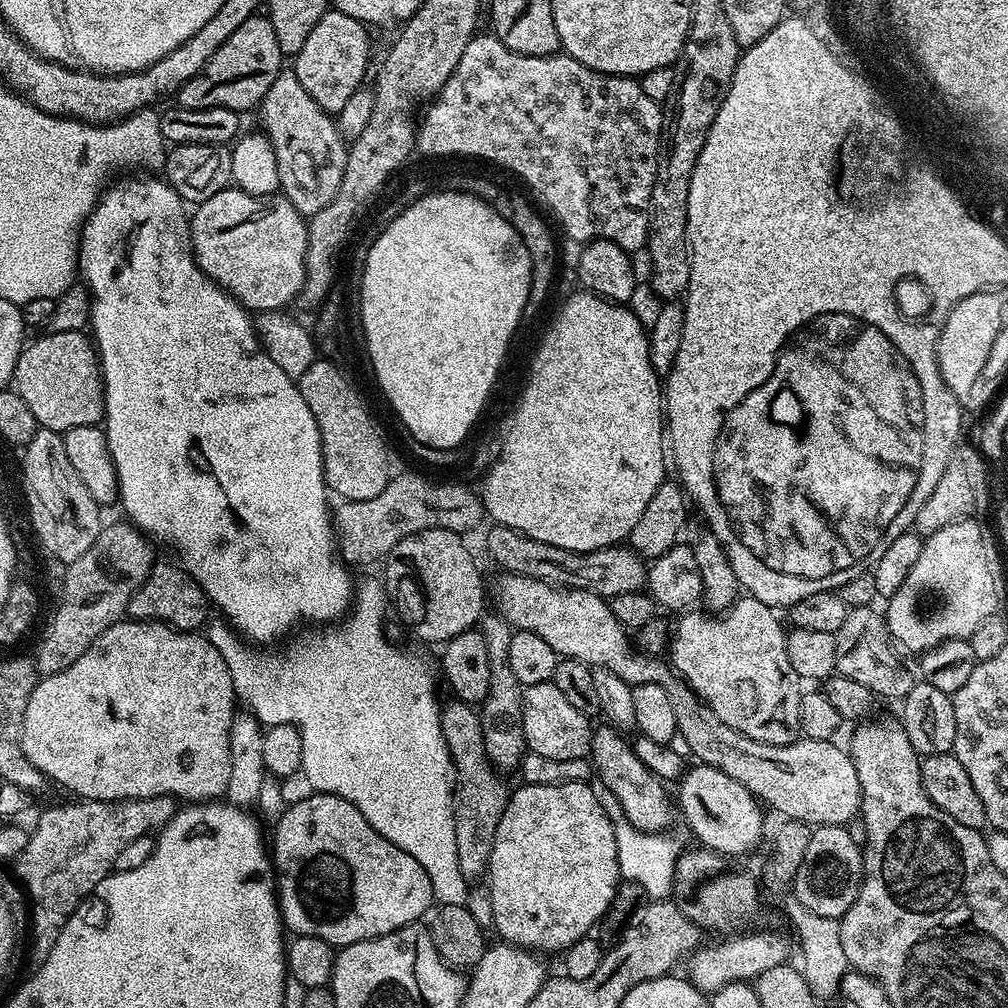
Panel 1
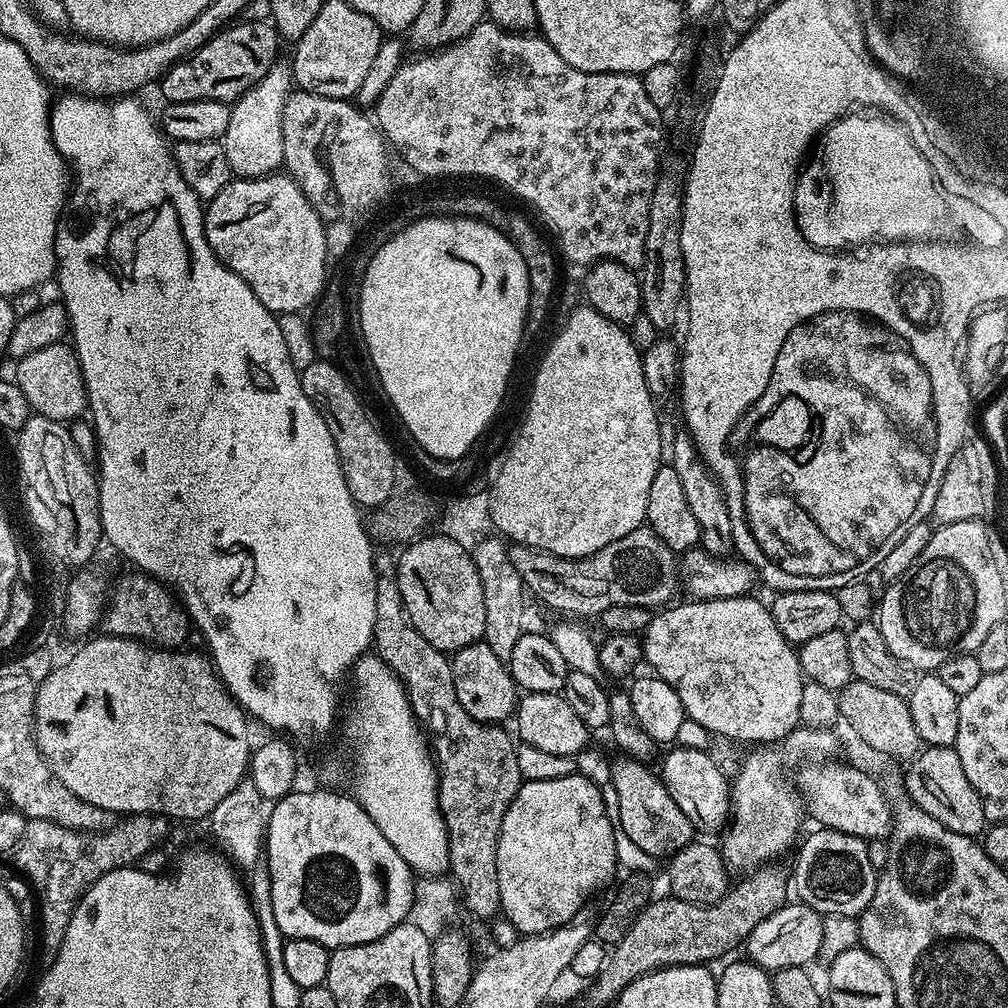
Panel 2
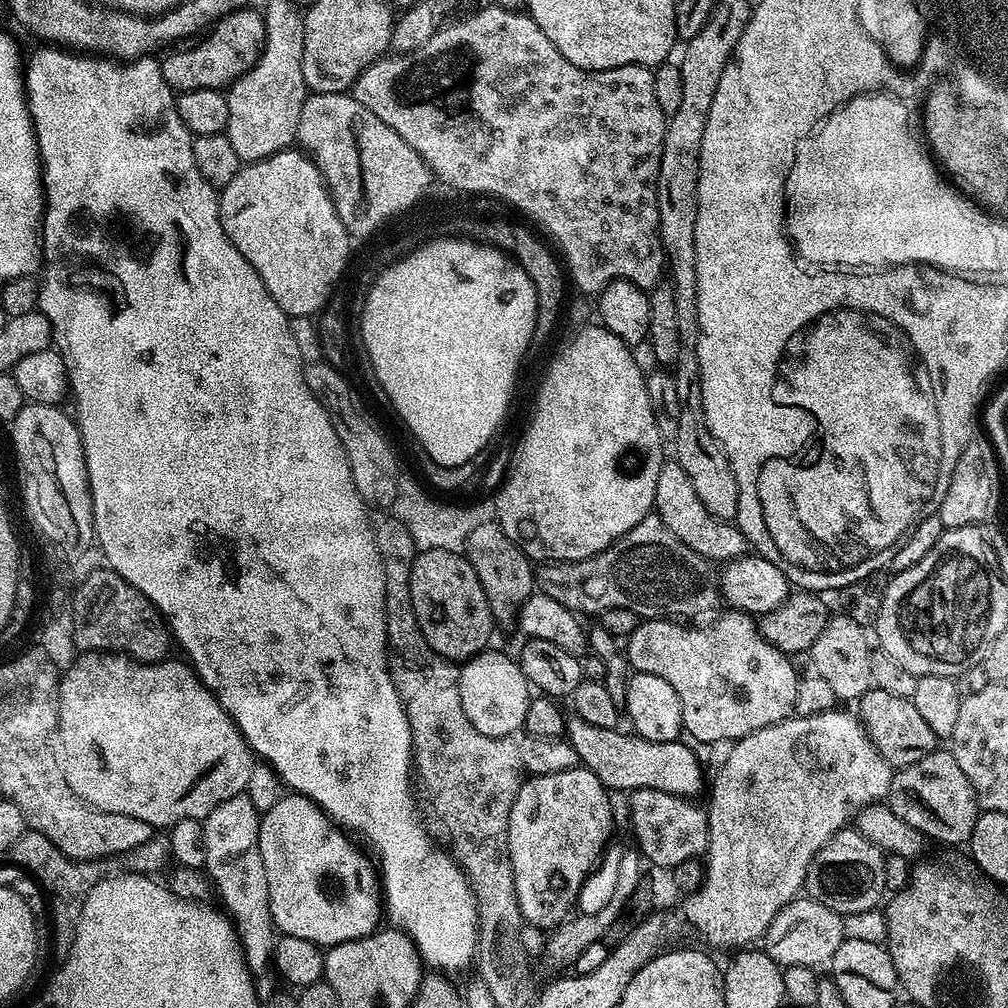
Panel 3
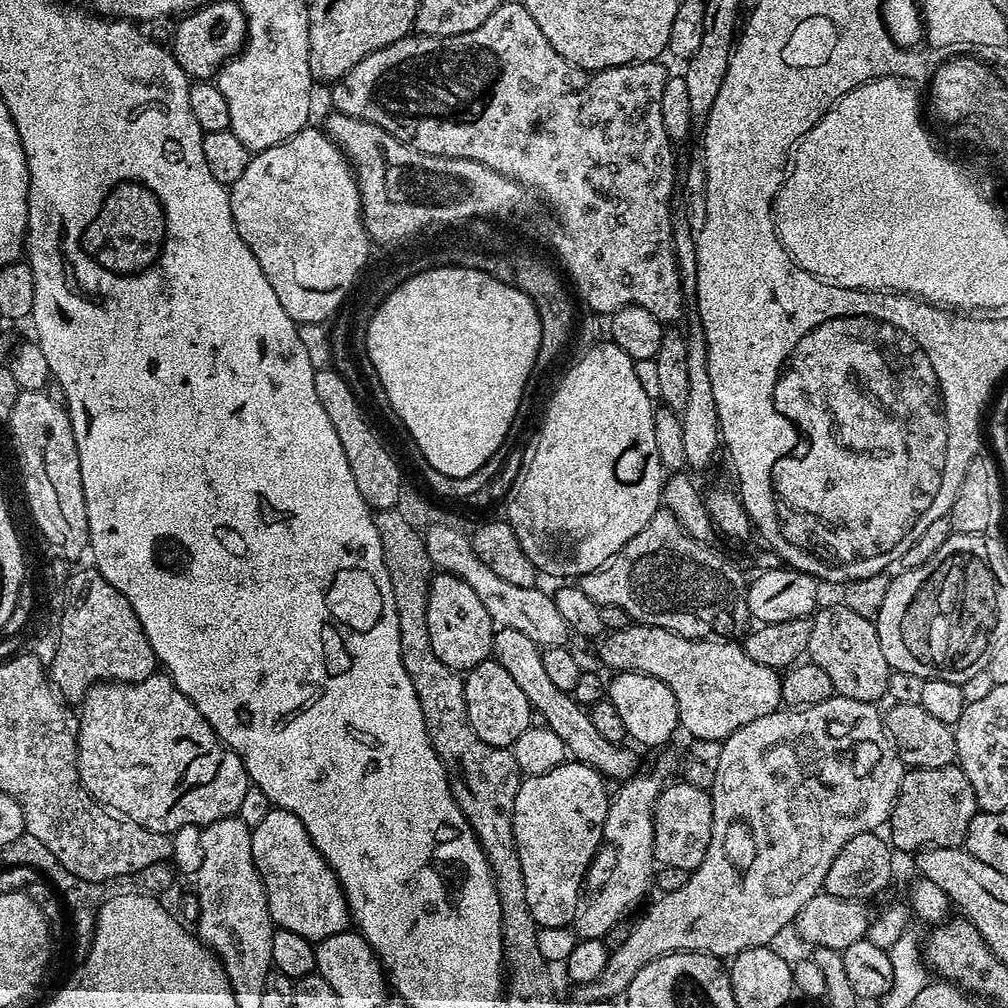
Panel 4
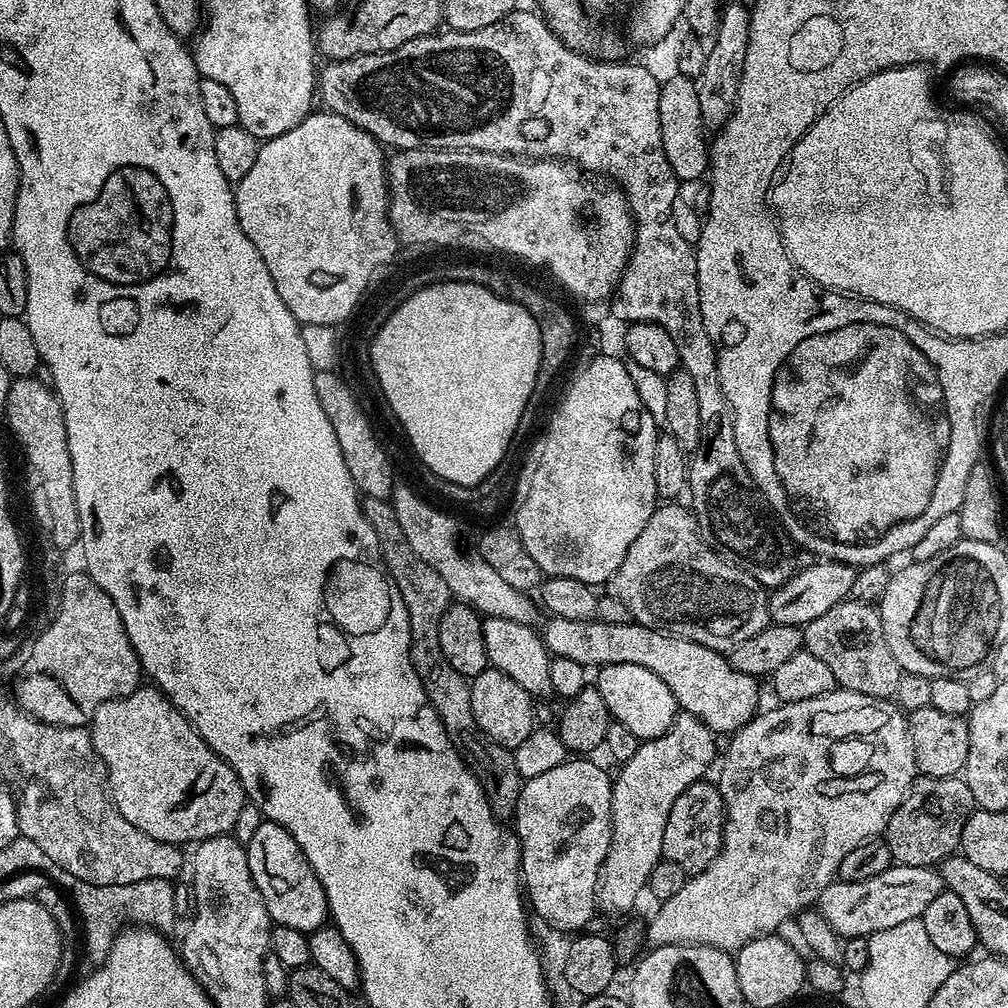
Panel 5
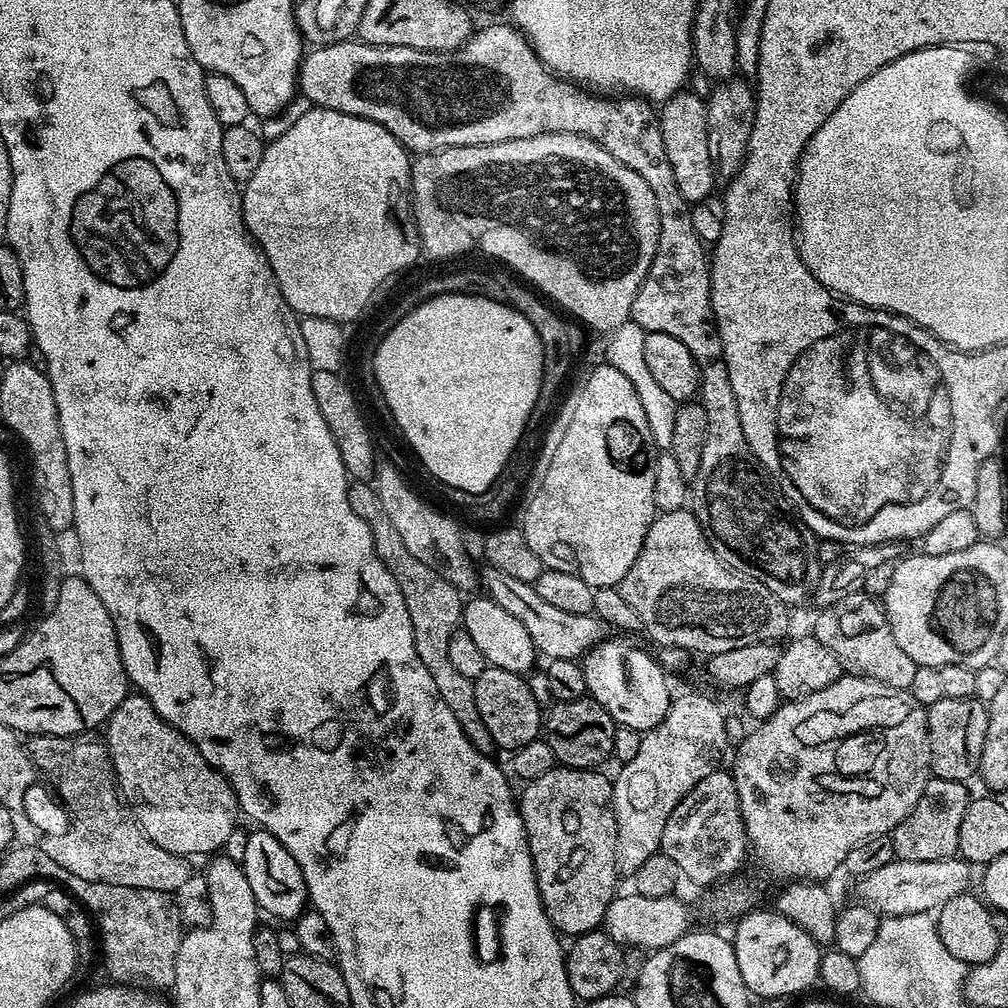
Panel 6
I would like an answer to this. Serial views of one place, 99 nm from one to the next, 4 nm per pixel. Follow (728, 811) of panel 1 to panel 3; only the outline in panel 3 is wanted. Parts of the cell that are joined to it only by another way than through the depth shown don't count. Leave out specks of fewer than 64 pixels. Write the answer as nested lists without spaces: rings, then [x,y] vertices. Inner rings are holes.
[[[573,715],[566,724],[566,739],[570,746],[578,754],[580,764],[588,768],[603,782],[605,788],[621,794],[631,794],[637,788],[649,788],[650,790],[662,790],[666,794],[699,797],[699,792],[706,788],[706,776],[700,769],[700,760],[680,740],[670,742],[650,742],[646,738],[625,730],[620,732],[616,728],[603,728],[602,726],[590,726],[590,722],[582,722],[582,718]]]

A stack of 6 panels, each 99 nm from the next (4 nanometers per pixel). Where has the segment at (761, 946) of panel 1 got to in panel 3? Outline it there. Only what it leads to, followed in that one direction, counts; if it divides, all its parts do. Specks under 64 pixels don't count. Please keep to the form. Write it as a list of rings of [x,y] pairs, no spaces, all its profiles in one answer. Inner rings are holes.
[[[811,898],[791,900],[770,922],[762,937],[763,951],[767,952],[774,962],[784,968],[806,966],[816,968],[827,965],[832,955],[845,939],[844,922],[840,913],[822,906]]]

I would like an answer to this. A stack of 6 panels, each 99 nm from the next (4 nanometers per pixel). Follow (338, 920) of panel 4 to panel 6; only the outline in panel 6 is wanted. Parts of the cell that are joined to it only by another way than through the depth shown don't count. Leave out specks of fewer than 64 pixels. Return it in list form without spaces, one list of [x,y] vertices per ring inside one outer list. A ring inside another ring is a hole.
[[[263,830],[248,832],[242,867],[246,882],[250,882],[250,890],[254,890],[256,907],[261,913],[269,912],[270,915],[284,920],[280,922],[292,922],[305,911],[309,898],[302,870],[298,870],[298,862],[294,862],[290,850],[286,850],[286,846],[282,846],[282,842],[274,838],[274,834]]]

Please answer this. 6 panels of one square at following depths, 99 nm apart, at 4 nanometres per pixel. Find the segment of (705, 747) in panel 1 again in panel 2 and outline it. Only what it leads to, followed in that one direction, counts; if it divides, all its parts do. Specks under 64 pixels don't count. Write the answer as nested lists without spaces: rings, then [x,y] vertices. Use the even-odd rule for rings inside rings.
[[[846,764],[816,768],[805,778],[802,796],[806,801],[807,815],[809,812],[817,820],[817,825],[845,832],[865,842],[883,841],[891,833],[892,807],[889,799],[884,798],[879,782],[860,768],[850,768]]]

